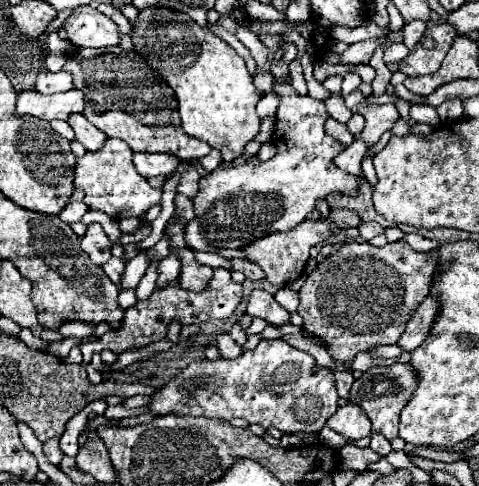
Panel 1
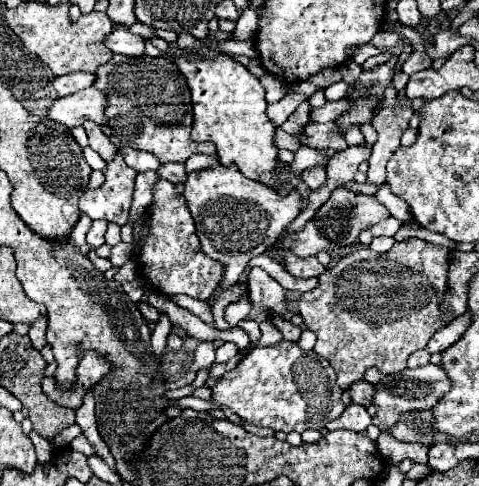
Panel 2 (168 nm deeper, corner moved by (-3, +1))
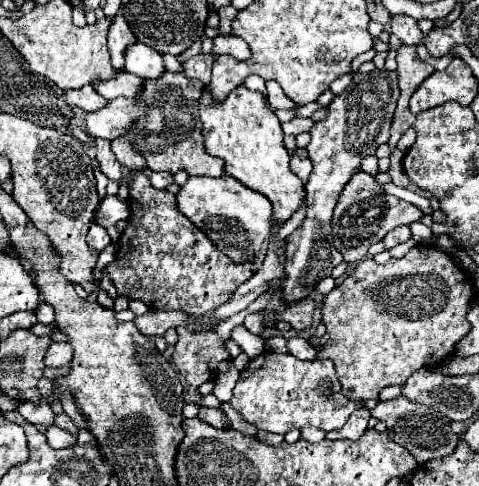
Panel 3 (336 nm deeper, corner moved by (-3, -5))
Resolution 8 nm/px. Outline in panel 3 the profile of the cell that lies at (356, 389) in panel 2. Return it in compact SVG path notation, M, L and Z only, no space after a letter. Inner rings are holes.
M403 396L395 398L395 400L379 402L371 410L371 416L387 422L387 432L391 434L391 440L395 440L403 448L411 450L411 454L415 456L415 460L419 464L451 454L455 450L457 442L459 442L457 434L451 430L451 420L447 416L441 416L437 410L431 410L429 406L423 406L423 404L417 404L417 402L411 402Z

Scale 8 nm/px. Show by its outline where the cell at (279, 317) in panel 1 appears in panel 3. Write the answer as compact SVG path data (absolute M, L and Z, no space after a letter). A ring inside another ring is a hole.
M291 338L287 346L289 352L299 360L317 360L317 350L305 338Z

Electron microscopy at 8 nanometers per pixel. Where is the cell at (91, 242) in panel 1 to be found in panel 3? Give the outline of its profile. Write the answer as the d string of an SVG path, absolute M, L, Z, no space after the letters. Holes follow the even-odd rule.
M93 224L89 234L87 234L87 244L91 248L95 248L97 252L101 252L103 248L107 248L111 244L111 238L109 238L109 234L99 224Z

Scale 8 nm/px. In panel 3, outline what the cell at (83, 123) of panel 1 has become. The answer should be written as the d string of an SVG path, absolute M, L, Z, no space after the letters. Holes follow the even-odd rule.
M97 138L95 140L95 148L97 148L97 162L103 170L103 174L109 178L109 180L121 180L123 178L123 172L121 172L121 164L117 162L115 154L111 152L111 146L107 140L101 140Z

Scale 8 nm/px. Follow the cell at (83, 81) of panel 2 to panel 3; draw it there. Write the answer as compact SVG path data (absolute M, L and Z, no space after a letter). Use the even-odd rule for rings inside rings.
M87 84L79 90L73 90L73 92L67 90L65 100L73 106L79 106L85 112L95 112L95 110L101 110L107 106L107 100L103 96L95 94L95 90L91 90L91 84Z

